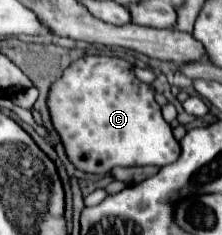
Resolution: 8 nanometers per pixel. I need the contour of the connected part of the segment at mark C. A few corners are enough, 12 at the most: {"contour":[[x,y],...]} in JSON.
{"contour":[[87,55],[49,111],[87,173],[169,165],[181,147],[155,89]]}

